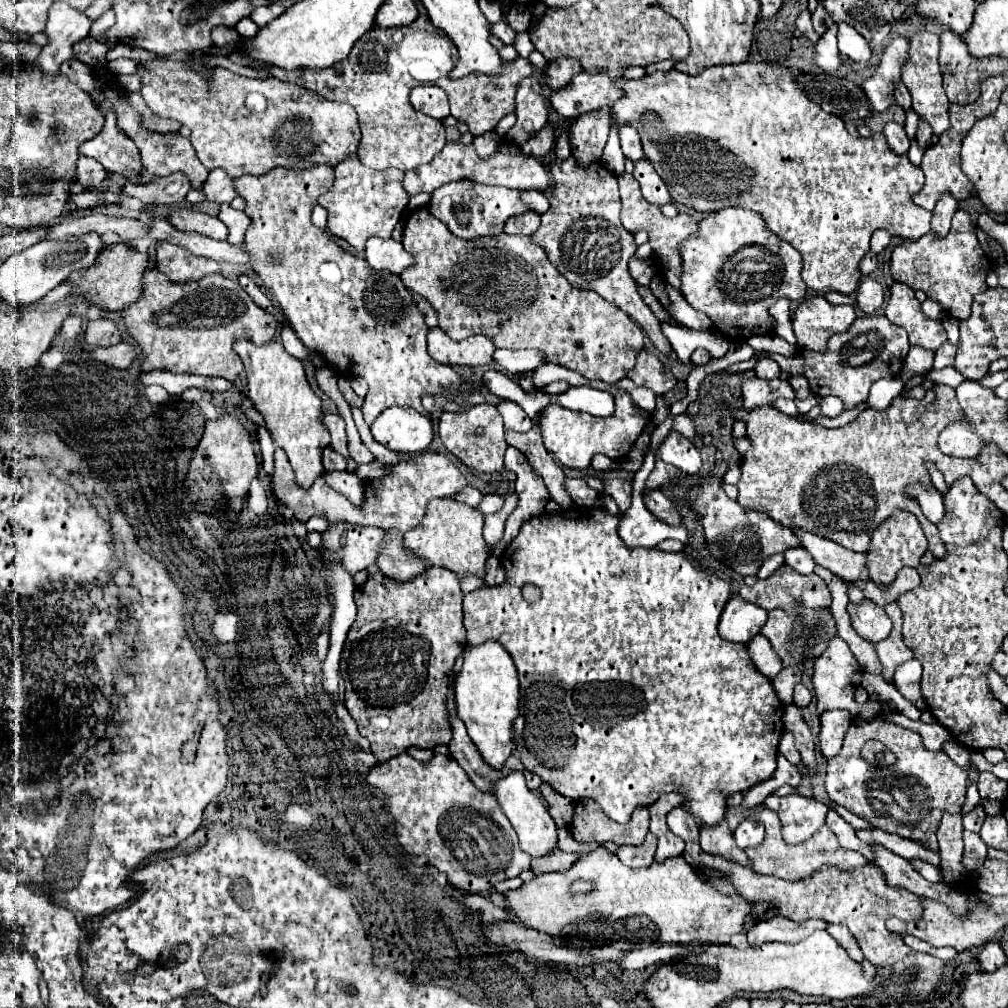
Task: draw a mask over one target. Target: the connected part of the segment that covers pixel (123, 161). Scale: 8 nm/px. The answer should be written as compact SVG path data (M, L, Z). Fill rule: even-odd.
M113 111L105 117L105 125L99 135L85 141L79 147L79 155L97 159L109 173L121 173L129 181L137 179L141 171L141 159L137 145L115 125Z

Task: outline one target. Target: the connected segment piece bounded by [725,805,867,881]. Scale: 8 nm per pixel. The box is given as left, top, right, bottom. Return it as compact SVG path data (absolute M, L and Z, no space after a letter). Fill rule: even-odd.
M759 805L755 809L749 809L749 811L737 811L735 807L729 807L725 819L729 821L731 829L735 829L751 813L757 813L759 819L765 823L765 839L763 839L763 843L753 847L753 849L745 849L753 871L759 873L759 875L773 875L773 877L779 877L779 879L797 881L801 877L809 877L811 873L815 873L823 865L835 865L835 867L841 867L841 869L853 869L857 865L867 863L863 855L857 855L857 851L845 851L837 843L837 837L833 835L833 831L829 831L829 827L821 827L821 831L817 831L817 835L813 835L811 839L807 839L807 841L803 841L799 845L787 845L783 841L783 837L781 837L781 823L777 819L777 813L767 809L767 807L763 807L763 805Z

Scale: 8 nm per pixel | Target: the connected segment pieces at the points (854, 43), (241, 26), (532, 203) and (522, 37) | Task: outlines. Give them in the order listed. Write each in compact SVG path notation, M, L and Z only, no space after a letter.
M839 23L839 53L847 55L849 59L857 61L857 63L865 63L871 59L871 49L869 43L847 23Z
M247 17L247 19L241 19L239 23L237 23L237 33L241 35L241 37L253 37L253 35L257 35L257 31L259 31L259 27Z
M523 190L521 199L525 206L540 215L547 212L550 207L548 199L537 190Z
M525 31L525 33L517 33L517 37L515 37L515 41L513 41L513 47L517 49L517 53L519 53L521 57L529 57L529 53L535 49L533 43L531 43L531 39L529 39L529 33L527 33L527 31Z

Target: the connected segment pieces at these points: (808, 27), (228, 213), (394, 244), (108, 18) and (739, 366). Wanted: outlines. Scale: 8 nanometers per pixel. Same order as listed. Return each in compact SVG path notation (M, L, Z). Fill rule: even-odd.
M805 9L805 11L801 11L799 15L797 15L797 29L811 41L811 43L815 43L817 39L819 39L819 35L813 31L813 25L811 25L811 13Z
M221 205L219 219L221 219L221 221L227 225L227 229L229 229L227 241L233 243L233 245L243 243L243 237L245 237L245 231L247 231L251 219L247 217L243 211L235 211L235 209L229 207L229 205Z
M369 239L365 255L367 255L367 263L375 271L385 271L389 265L391 267L413 265L413 257L405 251L405 247L399 241L393 239Z
M107 11L105 15L101 15L101 19L97 19L97 21L91 25L89 35L91 35L93 39L97 39L99 43L107 43L107 45L113 47L113 43L105 37L105 31L107 31L113 23L115 23L115 15L113 15L113 11Z
M755 353L749 361L743 361L743 363L735 363L735 365L729 365L725 369L725 373L745 373L745 371L753 371L755 363L761 359L761 353Z

